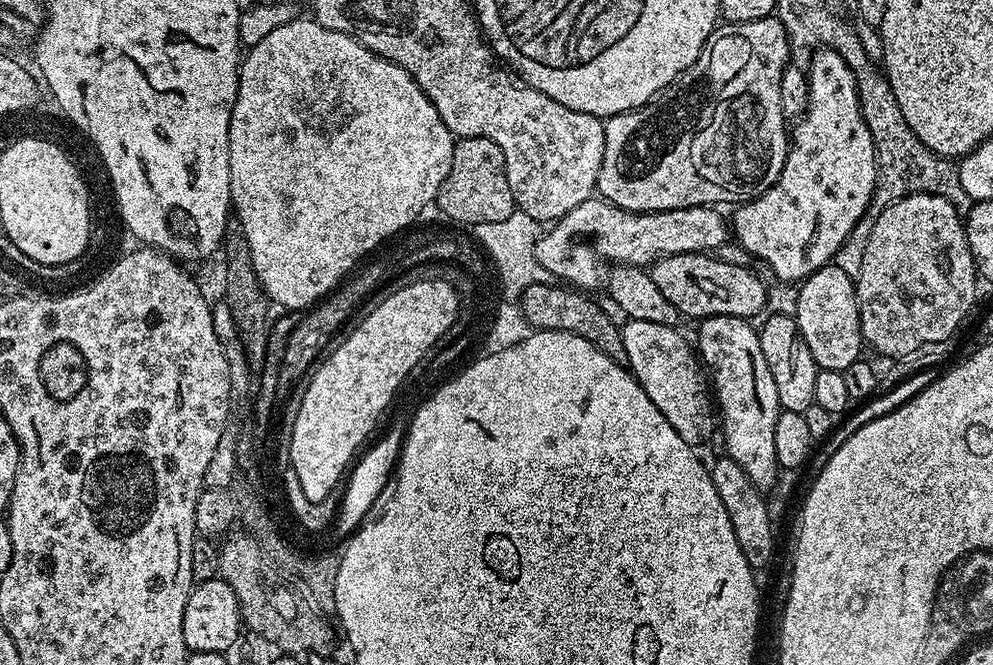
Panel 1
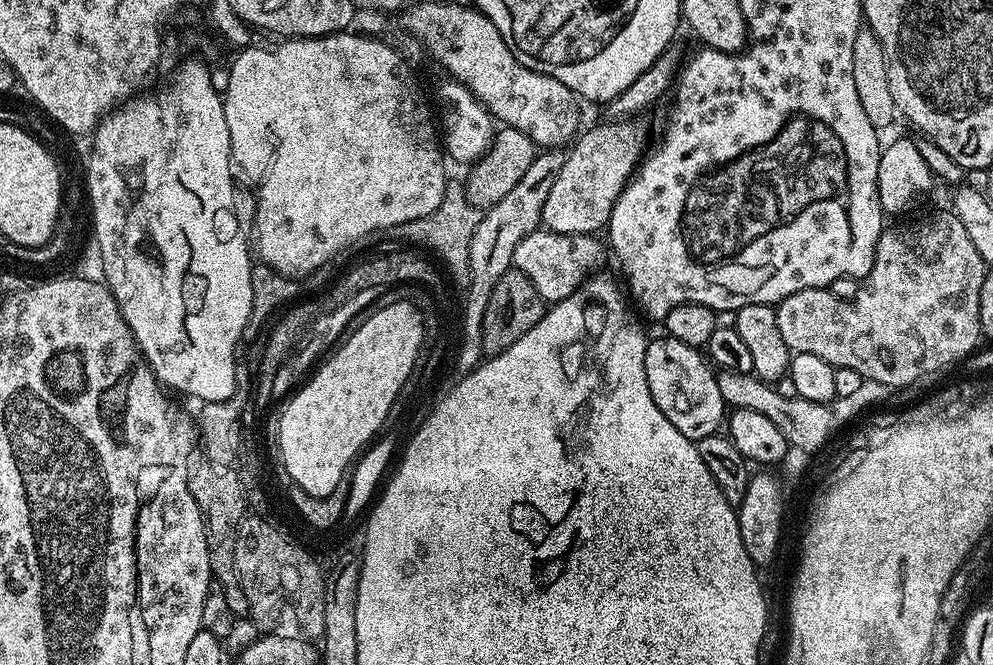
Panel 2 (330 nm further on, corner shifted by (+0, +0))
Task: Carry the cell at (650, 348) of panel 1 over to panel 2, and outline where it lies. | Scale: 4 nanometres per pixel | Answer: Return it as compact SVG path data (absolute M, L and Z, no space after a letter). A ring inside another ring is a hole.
M663 339L648 340L644 359L646 382L658 410L670 418L672 425L687 440L695 442L717 435L726 420L726 405L719 393L717 373L710 367L709 361L697 349L686 346L686 342Z

